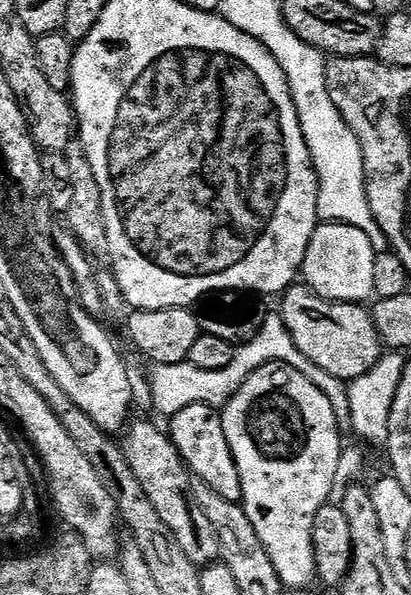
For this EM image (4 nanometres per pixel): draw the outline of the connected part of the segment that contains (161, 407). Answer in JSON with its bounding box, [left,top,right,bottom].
[150,314,351,429]

